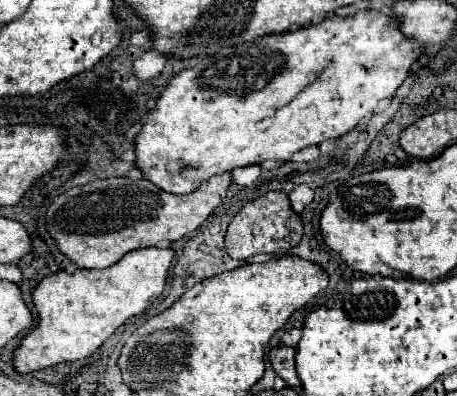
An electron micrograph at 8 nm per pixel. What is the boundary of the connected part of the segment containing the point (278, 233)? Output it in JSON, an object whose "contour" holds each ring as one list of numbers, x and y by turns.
{"contour":[[268,192,248,202,230,222,226,232,226,254,234,260,248,260,258,254,276,254,294,248,304,234,300,216,292,210,284,192]]}

